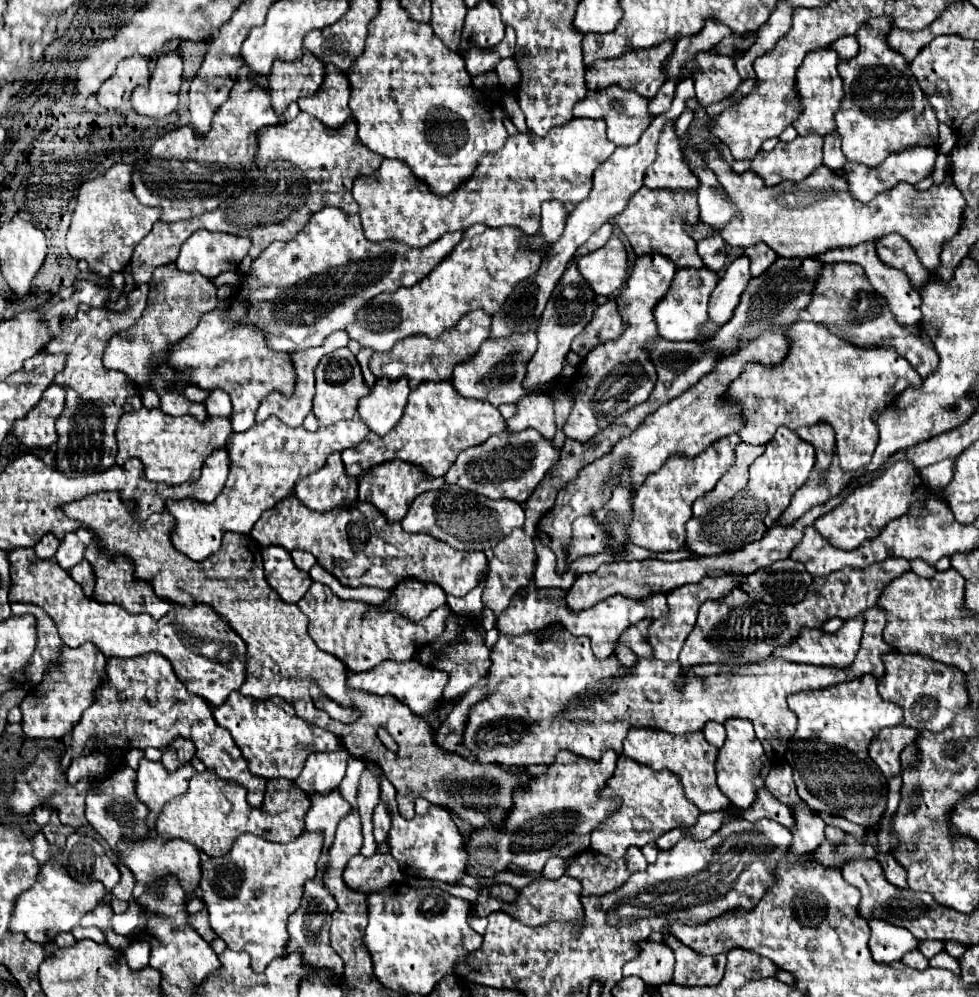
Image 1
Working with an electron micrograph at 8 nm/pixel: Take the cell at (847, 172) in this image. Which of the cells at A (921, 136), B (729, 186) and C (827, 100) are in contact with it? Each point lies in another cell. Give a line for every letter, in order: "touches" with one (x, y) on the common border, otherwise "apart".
A: touches (890, 154)
B: touches (873, 197)
C: apart

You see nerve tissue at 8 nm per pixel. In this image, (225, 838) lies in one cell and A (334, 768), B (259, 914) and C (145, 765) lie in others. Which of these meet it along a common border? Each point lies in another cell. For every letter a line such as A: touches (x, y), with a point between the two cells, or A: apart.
A: touches (300, 788)
B: touches (260, 837)
C: touches (171, 799)

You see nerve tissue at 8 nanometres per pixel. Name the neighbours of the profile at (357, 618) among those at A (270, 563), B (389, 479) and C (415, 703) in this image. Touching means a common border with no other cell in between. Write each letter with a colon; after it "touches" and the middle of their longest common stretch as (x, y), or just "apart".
A: touches (305, 593)
B: apart
C: touches (379, 663)

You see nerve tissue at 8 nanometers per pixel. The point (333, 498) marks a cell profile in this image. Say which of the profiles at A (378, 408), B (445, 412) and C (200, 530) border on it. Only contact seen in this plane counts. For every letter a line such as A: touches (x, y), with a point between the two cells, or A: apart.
A: apart
B: touches (344, 468)
C: touches (313, 471)

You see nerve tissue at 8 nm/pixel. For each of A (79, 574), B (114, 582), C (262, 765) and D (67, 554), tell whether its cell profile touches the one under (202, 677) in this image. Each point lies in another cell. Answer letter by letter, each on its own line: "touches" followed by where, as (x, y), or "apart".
A: touches (78, 585)
B: touches (129, 611)
C: touches (226, 698)
D: touches (60, 565)

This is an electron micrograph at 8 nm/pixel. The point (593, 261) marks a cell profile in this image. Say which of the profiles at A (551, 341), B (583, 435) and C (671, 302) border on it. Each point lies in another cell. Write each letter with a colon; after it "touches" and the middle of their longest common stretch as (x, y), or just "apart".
A: touches (582, 280)
B: touches (624, 282)
C: apart

